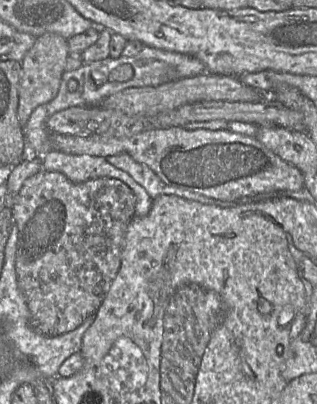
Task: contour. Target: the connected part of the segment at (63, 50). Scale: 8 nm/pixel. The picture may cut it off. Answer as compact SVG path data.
M45 33L36 37L33 46L25 54L21 61L18 86L17 118L21 128L26 125L36 107L50 102L57 95L68 55L67 40L56 33Z

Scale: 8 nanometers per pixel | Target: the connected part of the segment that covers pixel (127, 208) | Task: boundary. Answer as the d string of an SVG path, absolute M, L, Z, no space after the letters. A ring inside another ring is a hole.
M42 169L24 181L11 209L13 225L15 225L18 230L15 271L18 287L28 306L30 327L36 333L48 337L59 336L76 329L88 316L97 313L98 308L104 300L111 283L119 270L125 234L129 223L135 217L134 210L135 195L133 191L125 183L115 178L100 177L81 183L73 183L61 172L46 171Z

